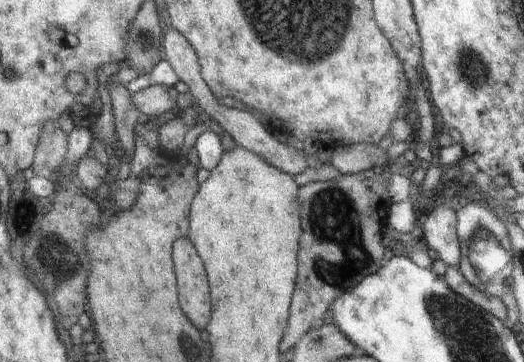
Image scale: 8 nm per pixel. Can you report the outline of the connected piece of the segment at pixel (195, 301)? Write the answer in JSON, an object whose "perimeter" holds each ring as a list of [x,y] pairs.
{"perimeter":[[[186,237],[176,243],[176,275],[180,275],[182,311],[188,319],[192,319],[192,323],[196,323],[196,327],[204,329],[212,313],[210,289],[204,265],[194,251],[194,245]]]}

